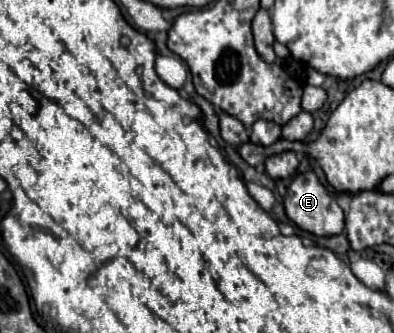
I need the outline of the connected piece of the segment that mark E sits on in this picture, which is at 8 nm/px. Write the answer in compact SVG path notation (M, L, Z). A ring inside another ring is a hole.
M313 170L293 176L291 184L287 186L287 194L283 196L283 206L285 206L287 218L293 220L301 230L311 232L313 236L319 236L319 238L321 236L337 236L345 228L343 210L339 208L335 196L329 194L329 190L319 182L319 178Z

